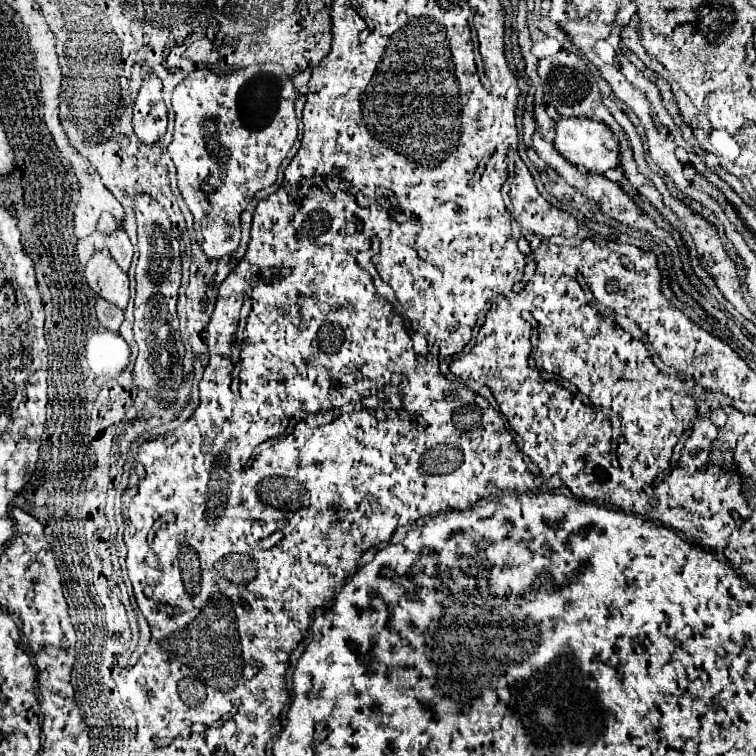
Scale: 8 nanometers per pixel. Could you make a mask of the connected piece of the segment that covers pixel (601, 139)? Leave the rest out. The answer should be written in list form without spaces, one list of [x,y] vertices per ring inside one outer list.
[[[567,118],[567,120],[559,120],[555,126],[555,140],[553,146],[557,148],[557,152],[571,164],[575,166],[583,166],[589,172],[595,174],[603,174],[609,168],[615,168],[619,164],[619,144],[613,140],[611,130],[601,124],[601,122],[593,122],[587,118]]]

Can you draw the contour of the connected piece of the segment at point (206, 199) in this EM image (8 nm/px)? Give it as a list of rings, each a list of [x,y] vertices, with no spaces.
[[[253,64],[245,70],[231,72],[227,76],[217,76],[211,70],[191,72],[173,90],[175,108],[175,132],[169,144],[171,160],[177,168],[177,182],[187,208],[195,218],[195,240],[201,250],[211,258],[223,258],[239,246],[241,238],[241,212],[247,208],[255,192],[269,188],[277,180],[277,170],[293,142],[297,140],[297,120],[293,102],[297,92],[279,64]]]

